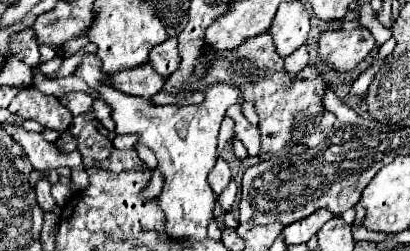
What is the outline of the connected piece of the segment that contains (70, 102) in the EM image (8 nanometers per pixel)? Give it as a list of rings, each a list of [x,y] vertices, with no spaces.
[[[71,92],[71,94],[63,96],[59,102],[61,102],[73,116],[79,116],[79,114],[85,114],[85,112],[91,108],[93,98],[89,98],[89,94],[85,94],[85,92]]]

